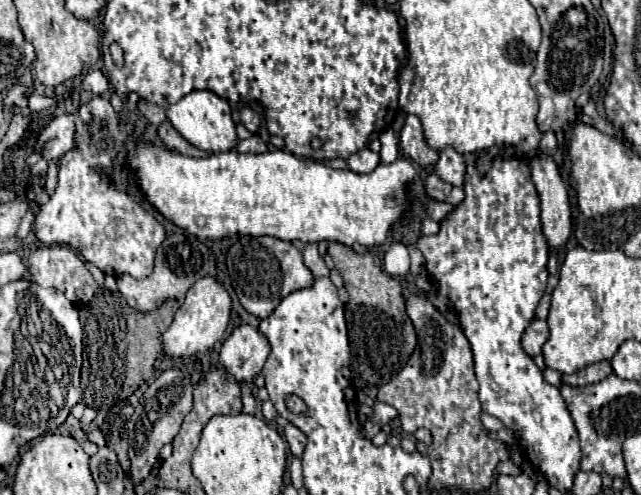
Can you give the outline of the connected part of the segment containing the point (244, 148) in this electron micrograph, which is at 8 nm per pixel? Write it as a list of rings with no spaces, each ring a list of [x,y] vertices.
[[[253,135],[251,139],[239,141],[235,145],[235,151],[239,151],[239,153],[265,153],[267,151],[267,145],[263,143],[263,139],[259,135]]]

